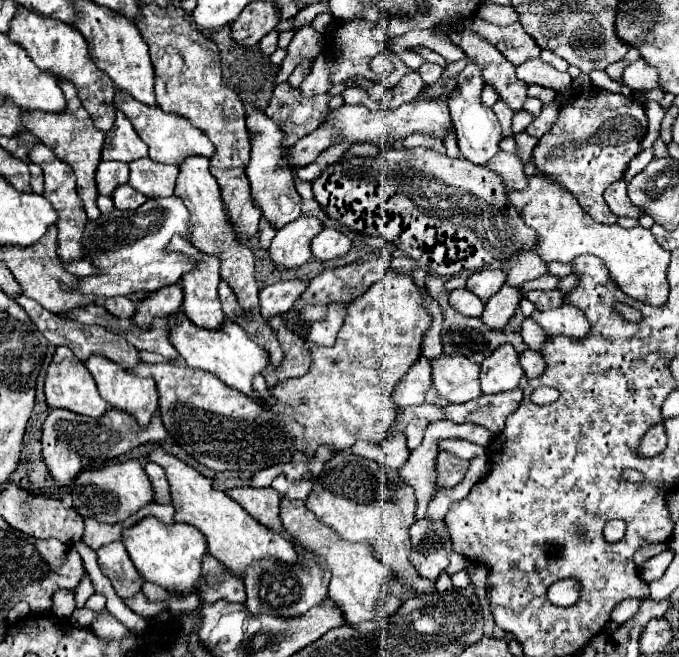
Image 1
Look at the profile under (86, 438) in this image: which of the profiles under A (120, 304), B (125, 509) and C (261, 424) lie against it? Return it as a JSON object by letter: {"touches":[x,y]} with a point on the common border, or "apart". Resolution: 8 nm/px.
{"A":"apart","B":{"touches":[89,468]},"C":{"touches":[162,422]}}

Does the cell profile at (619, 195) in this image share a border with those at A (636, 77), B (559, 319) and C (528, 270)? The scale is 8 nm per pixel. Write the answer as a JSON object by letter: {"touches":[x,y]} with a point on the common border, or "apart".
{"A":"apart","B":"apart","C":"apart"}

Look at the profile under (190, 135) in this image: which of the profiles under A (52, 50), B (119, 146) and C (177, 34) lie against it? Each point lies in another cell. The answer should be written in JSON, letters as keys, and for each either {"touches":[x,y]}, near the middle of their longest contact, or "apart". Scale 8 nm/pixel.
{"A":{"touches":[113,99]},"B":{"touches":[134,128]},"C":{"touches":[191,125]}}

